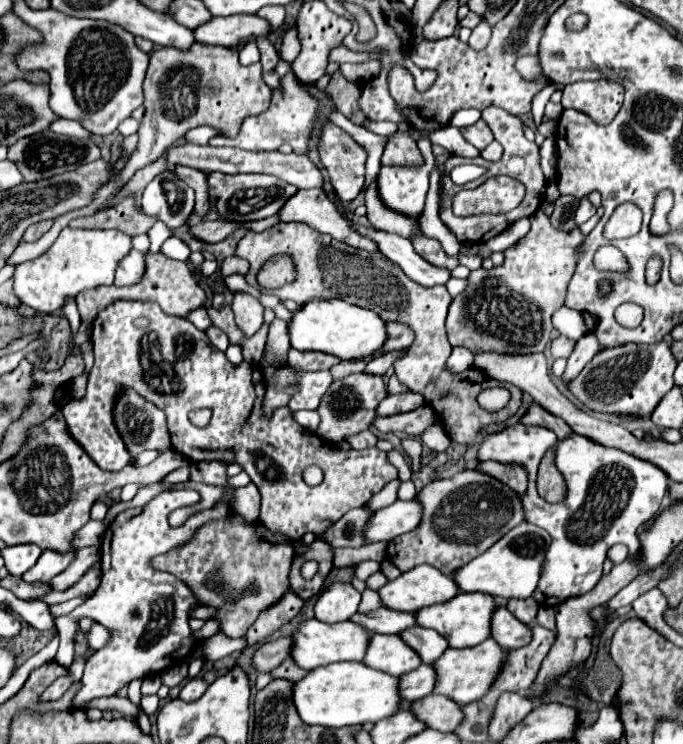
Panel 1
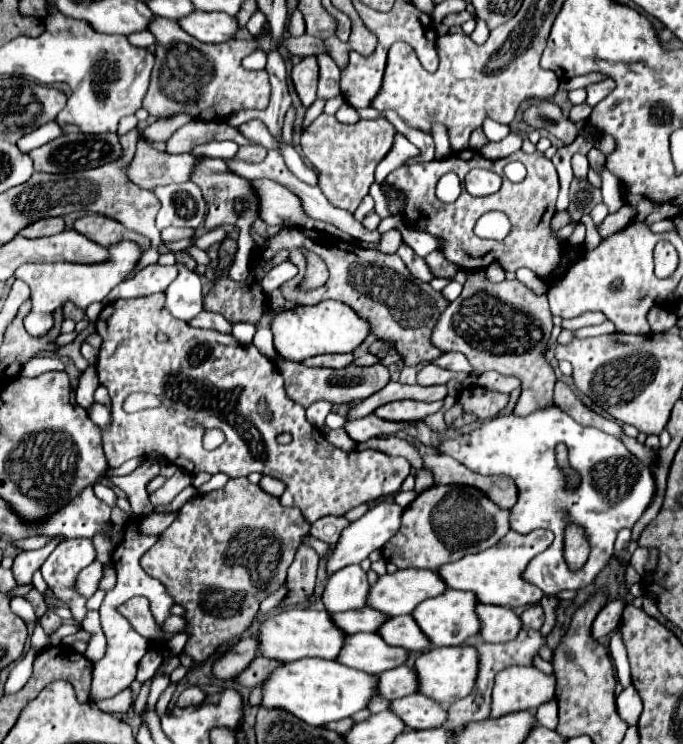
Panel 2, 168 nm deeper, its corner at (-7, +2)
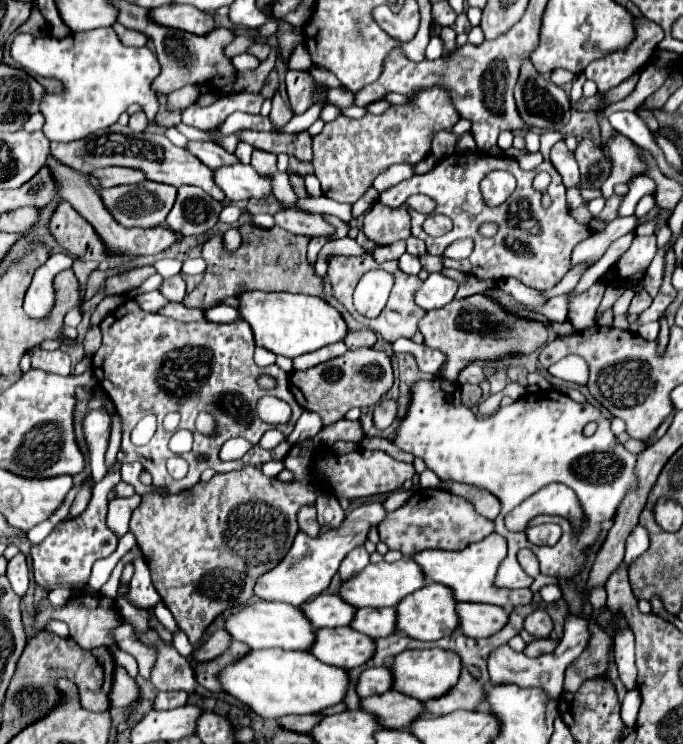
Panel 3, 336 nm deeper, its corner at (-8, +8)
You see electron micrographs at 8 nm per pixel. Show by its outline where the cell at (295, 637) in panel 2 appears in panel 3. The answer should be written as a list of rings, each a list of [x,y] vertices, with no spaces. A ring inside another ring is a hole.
[[[257,600],[255,604],[249,602],[243,608],[235,610],[231,616],[225,618],[225,630],[231,634],[233,640],[245,642],[251,650],[259,648],[283,648],[283,650],[307,650],[311,640],[315,638],[315,628],[311,622],[305,620],[303,612],[295,606],[287,606],[283,602],[265,602]]]

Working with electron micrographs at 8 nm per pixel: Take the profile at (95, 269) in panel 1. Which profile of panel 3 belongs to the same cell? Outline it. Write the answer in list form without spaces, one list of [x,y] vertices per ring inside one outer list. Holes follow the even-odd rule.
[[[65,252],[61,254],[53,254],[41,268],[37,268],[33,282],[25,294],[25,312],[35,318],[41,320],[43,316],[47,316],[47,312],[51,312],[53,302],[55,302],[55,292],[53,292],[53,278],[55,274],[59,274],[61,270],[67,270],[73,266],[73,258]]]

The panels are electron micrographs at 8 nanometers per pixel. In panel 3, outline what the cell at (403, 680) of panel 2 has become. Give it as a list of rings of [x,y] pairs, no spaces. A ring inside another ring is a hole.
[[[367,668],[361,672],[357,680],[357,694],[359,698],[367,698],[373,694],[383,694],[391,690],[391,672],[389,668]]]

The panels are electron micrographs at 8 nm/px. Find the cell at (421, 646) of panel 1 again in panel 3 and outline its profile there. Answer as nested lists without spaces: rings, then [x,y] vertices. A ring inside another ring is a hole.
[[[357,608],[349,626],[373,640],[389,636],[395,632],[395,608]]]

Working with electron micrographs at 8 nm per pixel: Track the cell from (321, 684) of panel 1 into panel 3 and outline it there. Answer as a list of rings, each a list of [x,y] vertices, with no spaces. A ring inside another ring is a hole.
[[[281,648],[251,650],[217,674],[221,690],[247,704],[261,718],[281,718],[287,714],[315,714],[339,704],[347,692],[345,670],[327,666],[309,652],[287,652]]]

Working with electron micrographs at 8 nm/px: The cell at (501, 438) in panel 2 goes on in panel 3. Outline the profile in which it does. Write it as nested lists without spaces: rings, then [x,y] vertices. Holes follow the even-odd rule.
[[[433,376],[429,380],[417,380],[411,386],[411,402],[409,402],[405,418],[399,422],[399,426],[395,430],[393,444],[397,448],[401,448],[403,452],[409,452],[409,454],[421,458],[425,462],[425,466],[431,472],[435,472],[437,478],[441,480],[441,484],[439,484],[441,490],[449,490],[447,488],[449,482],[461,482],[461,484],[469,484],[469,486],[487,490],[489,494],[493,494],[499,500],[501,512],[495,518],[495,532],[507,540],[509,548],[507,548],[505,560],[499,564],[499,570],[495,574],[497,588],[529,588],[533,584],[533,578],[525,574],[525,570],[521,568],[521,564],[517,560],[517,552],[521,548],[531,548],[535,552],[535,556],[539,558],[539,564],[541,564],[541,574],[555,576],[555,578],[557,576],[575,576],[579,572],[579,568],[585,564],[585,548],[589,548],[601,532],[599,524],[605,520],[611,520],[615,516],[617,506],[623,500],[623,496],[627,494],[627,490],[635,486],[635,458],[637,456],[627,452],[617,442],[615,434],[609,428],[609,418],[605,418],[599,412],[597,414],[593,412],[593,418],[591,418],[593,422],[597,422],[597,432],[591,438],[585,438],[583,426],[589,420],[583,418],[583,410],[597,410],[597,408],[589,402],[579,404],[579,402],[571,400],[567,394],[557,392],[557,390],[539,390],[535,394],[525,394],[523,398],[519,398],[517,402],[513,402],[509,406],[501,406],[491,416],[479,418],[477,412],[463,406],[461,386],[457,382],[447,382],[441,376]],[[551,482],[561,482],[577,494],[577,500],[579,500],[583,516],[585,516],[585,526],[583,526],[583,530],[571,530],[573,526],[567,518],[539,514],[531,520],[533,526],[545,524],[545,522],[555,522],[561,526],[562,536],[561,540],[557,542],[557,546],[535,546],[521,532],[509,532],[503,524],[503,518],[507,516],[507,512],[511,512],[515,506],[519,506],[525,498],[533,496],[537,490],[541,490],[543,486],[547,486]]]

